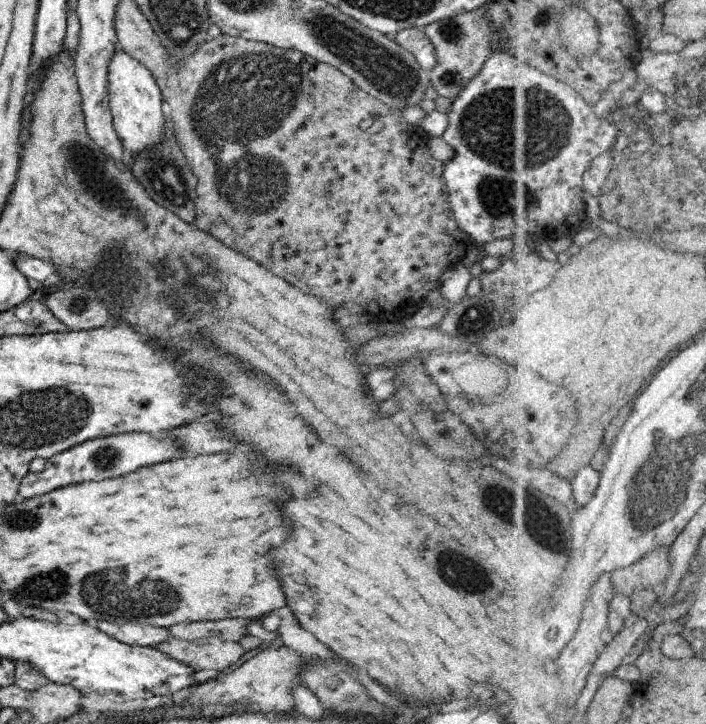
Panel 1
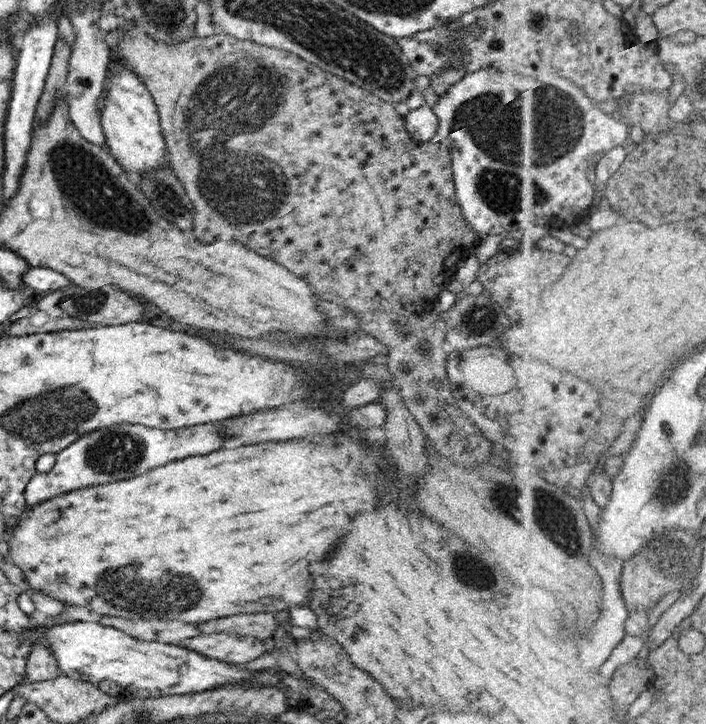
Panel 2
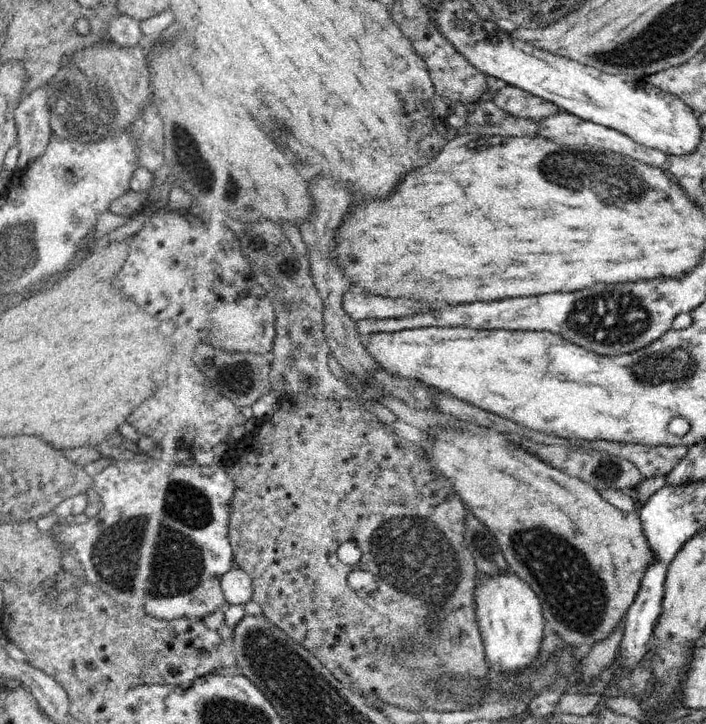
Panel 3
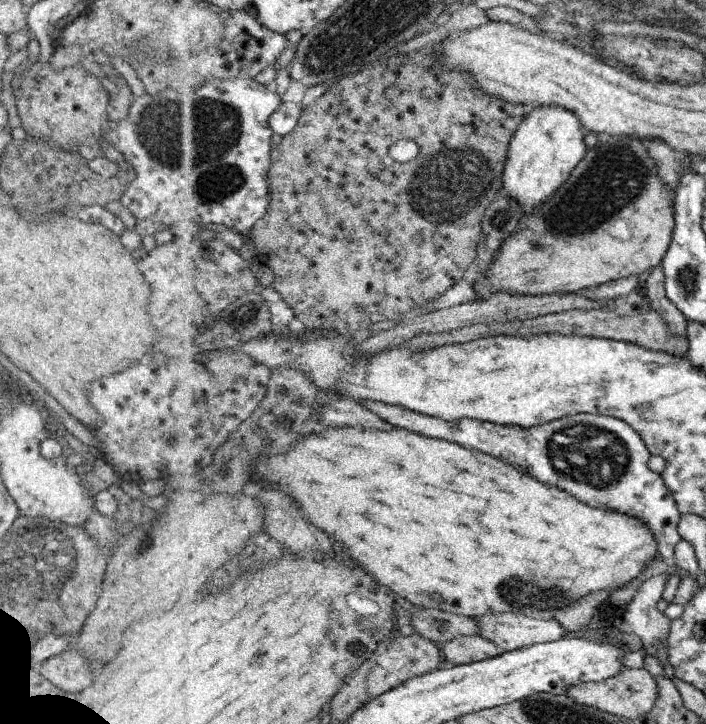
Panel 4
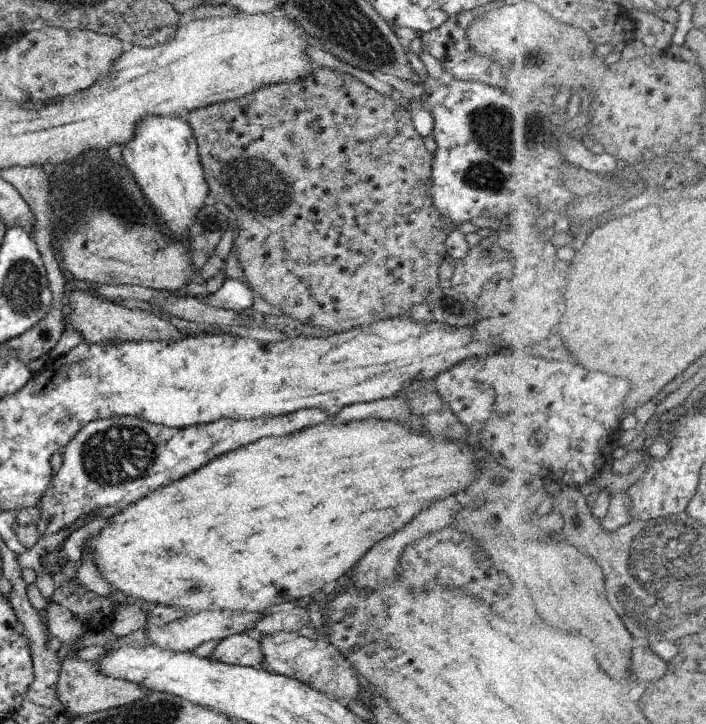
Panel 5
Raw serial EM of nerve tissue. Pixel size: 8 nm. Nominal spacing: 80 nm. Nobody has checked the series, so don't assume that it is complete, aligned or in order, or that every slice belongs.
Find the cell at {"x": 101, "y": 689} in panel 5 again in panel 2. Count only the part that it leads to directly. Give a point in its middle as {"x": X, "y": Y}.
{"x": 64, "y": 701}

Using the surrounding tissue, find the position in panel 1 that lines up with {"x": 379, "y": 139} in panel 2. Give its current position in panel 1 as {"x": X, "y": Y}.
{"x": 388, "y": 136}

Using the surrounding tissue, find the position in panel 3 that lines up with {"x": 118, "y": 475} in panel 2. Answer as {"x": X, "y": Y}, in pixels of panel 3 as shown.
{"x": 615, "y": 295}

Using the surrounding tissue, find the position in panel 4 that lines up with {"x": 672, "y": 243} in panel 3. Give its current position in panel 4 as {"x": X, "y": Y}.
{"x": 642, "y": 541}

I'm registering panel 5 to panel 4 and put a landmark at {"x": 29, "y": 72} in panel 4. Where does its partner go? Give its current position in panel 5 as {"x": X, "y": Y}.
{"x": 676, "y": 72}

